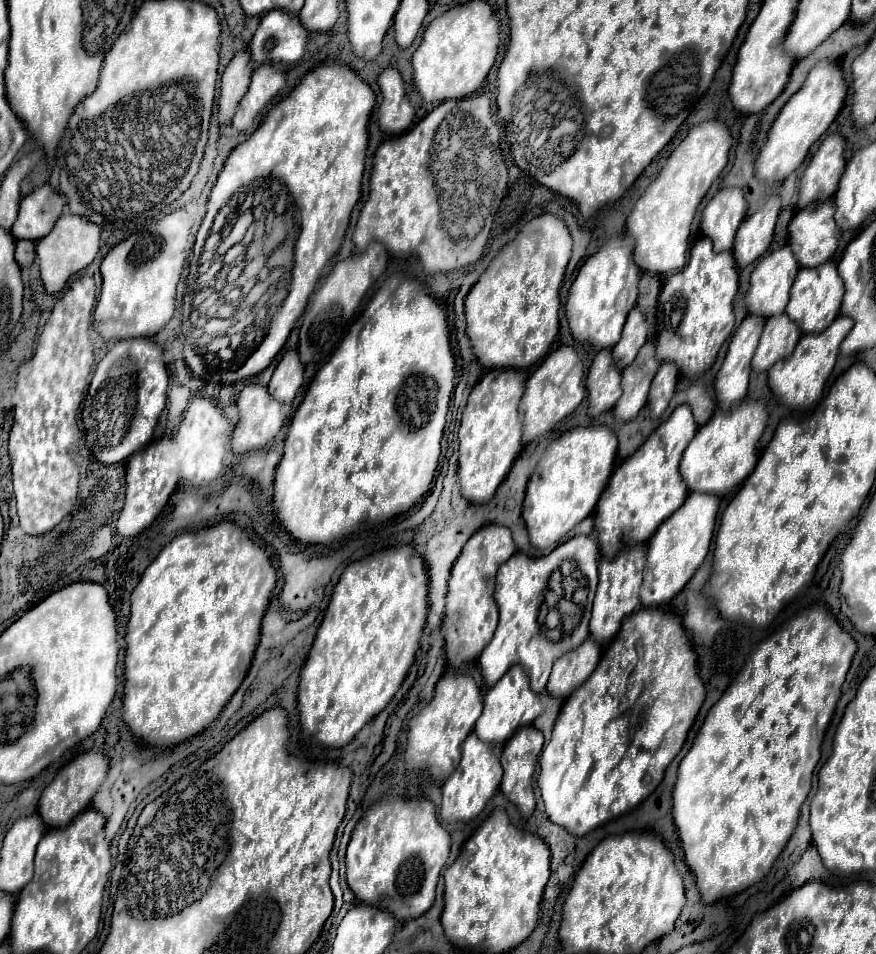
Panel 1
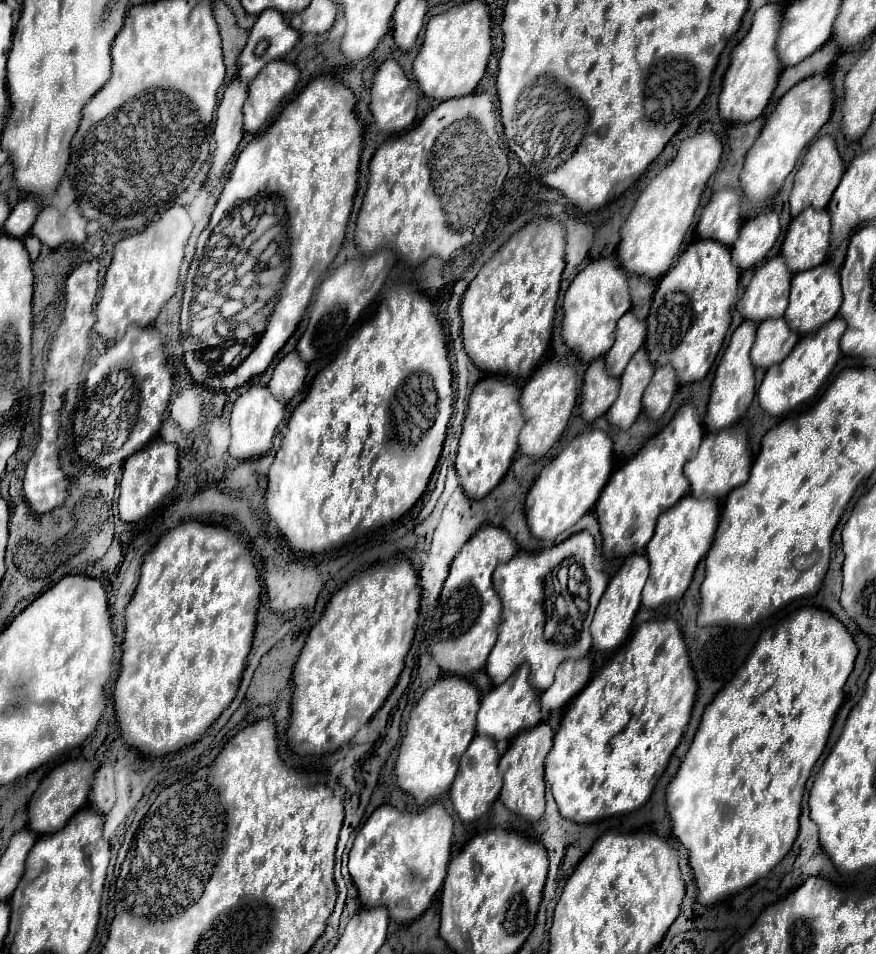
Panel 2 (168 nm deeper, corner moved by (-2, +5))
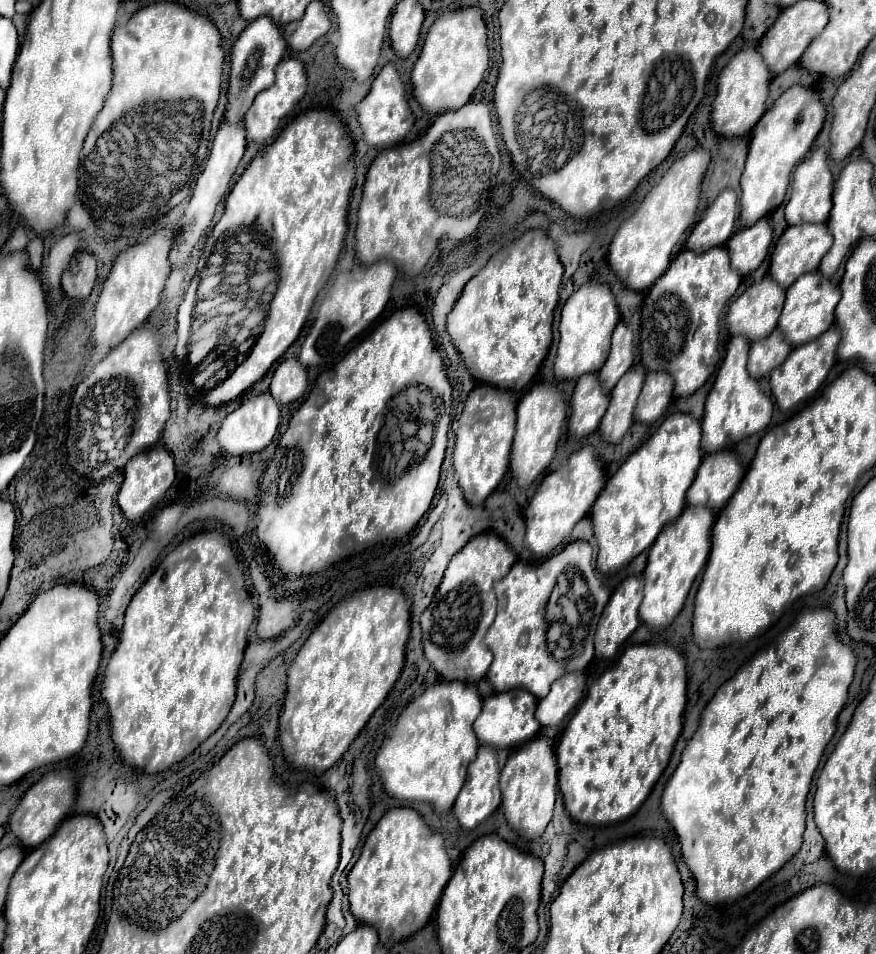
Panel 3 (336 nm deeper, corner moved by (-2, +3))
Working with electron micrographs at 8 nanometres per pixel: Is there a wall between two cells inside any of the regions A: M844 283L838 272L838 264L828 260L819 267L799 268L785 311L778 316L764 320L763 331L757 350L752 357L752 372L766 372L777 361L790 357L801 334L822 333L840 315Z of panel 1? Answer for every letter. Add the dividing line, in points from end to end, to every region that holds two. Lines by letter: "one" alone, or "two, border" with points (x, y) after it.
A: two, border (784, 312), (798, 328), (800, 334)

